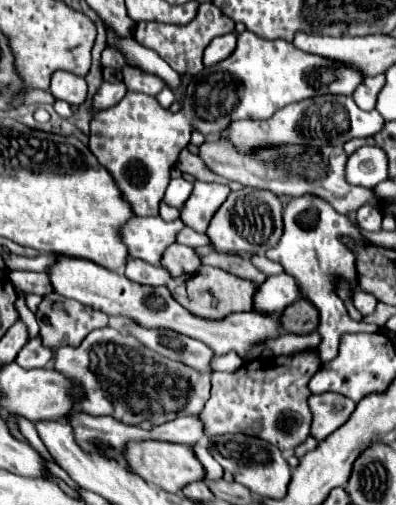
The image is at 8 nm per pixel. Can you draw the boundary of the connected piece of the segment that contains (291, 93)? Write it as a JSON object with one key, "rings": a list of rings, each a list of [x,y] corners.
{"rings":[[[245,31],[237,39],[237,47],[233,55],[229,55],[225,61],[205,67],[201,73],[197,73],[191,83],[186,87],[183,105],[177,113],[169,113],[165,109],[159,109],[159,103],[155,97],[129,91],[119,105],[99,113],[91,121],[91,133],[89,133],[89,149],[95,153],[97,161],[115,177],[115,185],[119,185],[119,191],[131,205],[135,205],[135,215],[157,215],[159,203],[163,199],[163,193],[171,179],[171,169],[177,161],[179,151],[189,143],[189,137],[193,131],[201,131],[207,137],[219,135],[223,129],[229,127],[229,123],[237,119],[269,119],[275,111],[283,109],[289,103],[297,103],[315,95],[325,93],[339,93],[339,95],[351,95],[353,89],[363,81],[357,71],[347,69],[345,65],[339,65],[335,61],[329,61],[319,55],[303,53],[293,47],[293,43],[275,39],[267,41],[251,31]]]}

